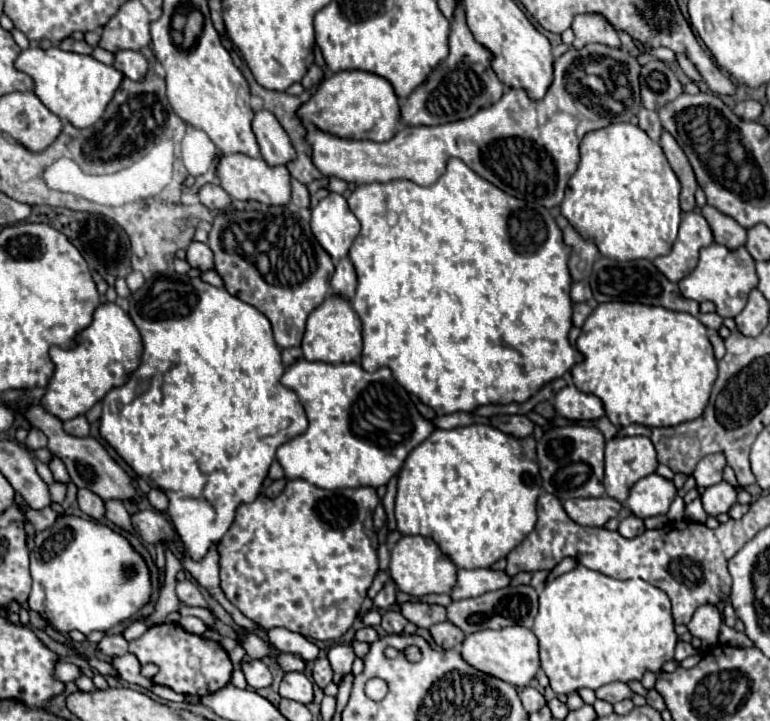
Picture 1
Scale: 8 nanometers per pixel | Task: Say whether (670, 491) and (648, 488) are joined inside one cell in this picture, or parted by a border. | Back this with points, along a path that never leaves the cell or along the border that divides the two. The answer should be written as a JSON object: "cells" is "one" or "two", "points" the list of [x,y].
{"cells":"one","points":[[659,489]]}

